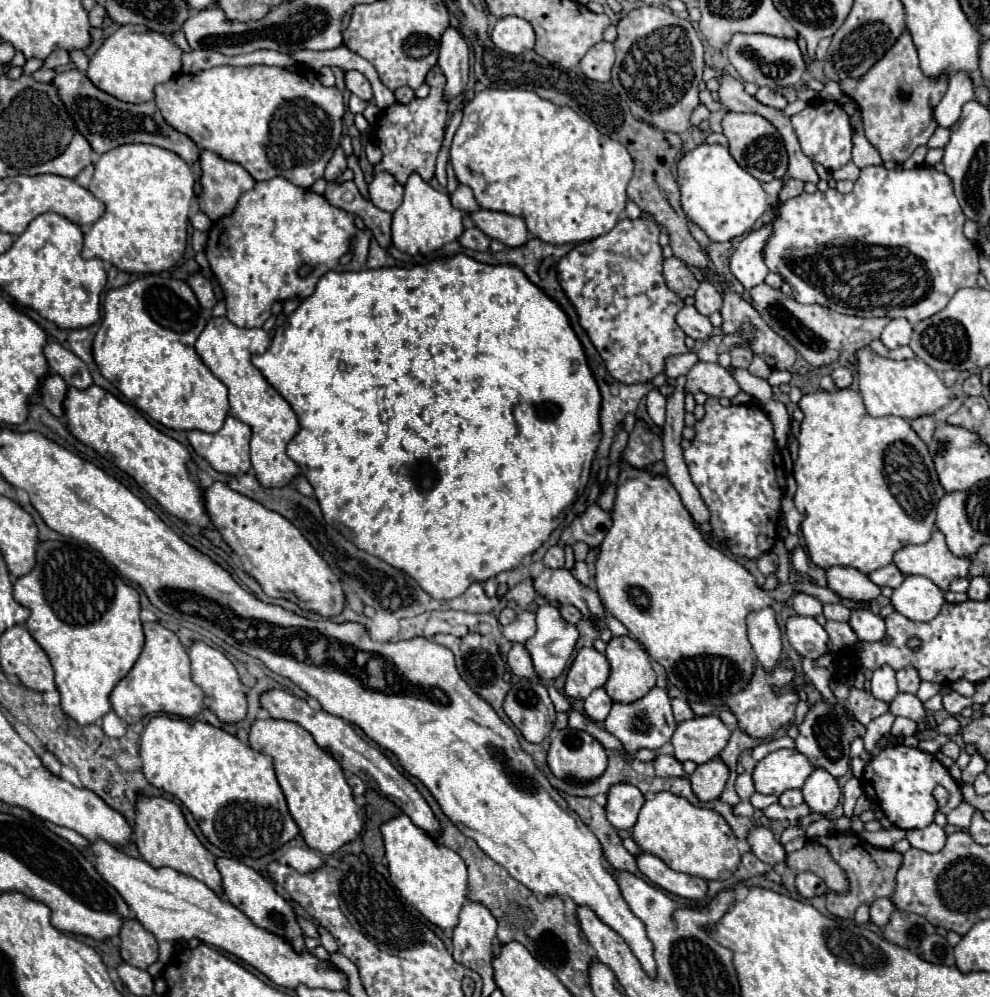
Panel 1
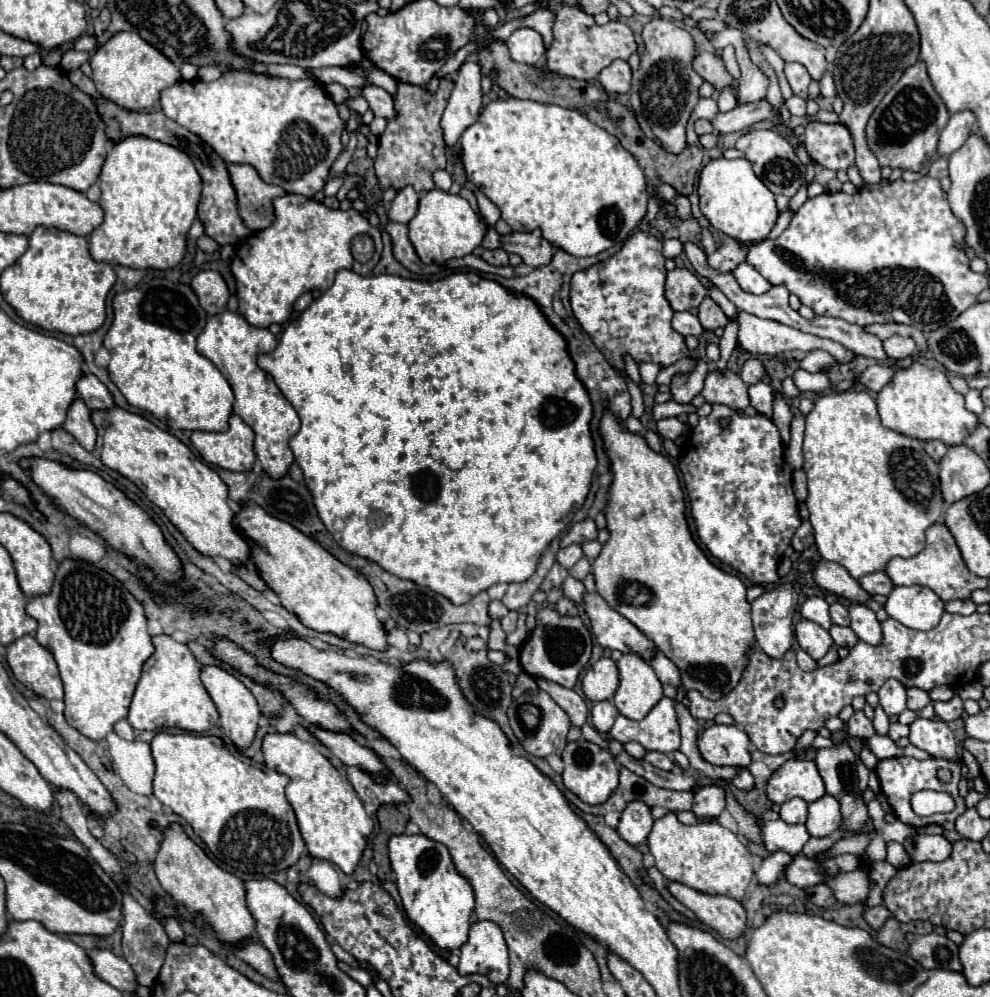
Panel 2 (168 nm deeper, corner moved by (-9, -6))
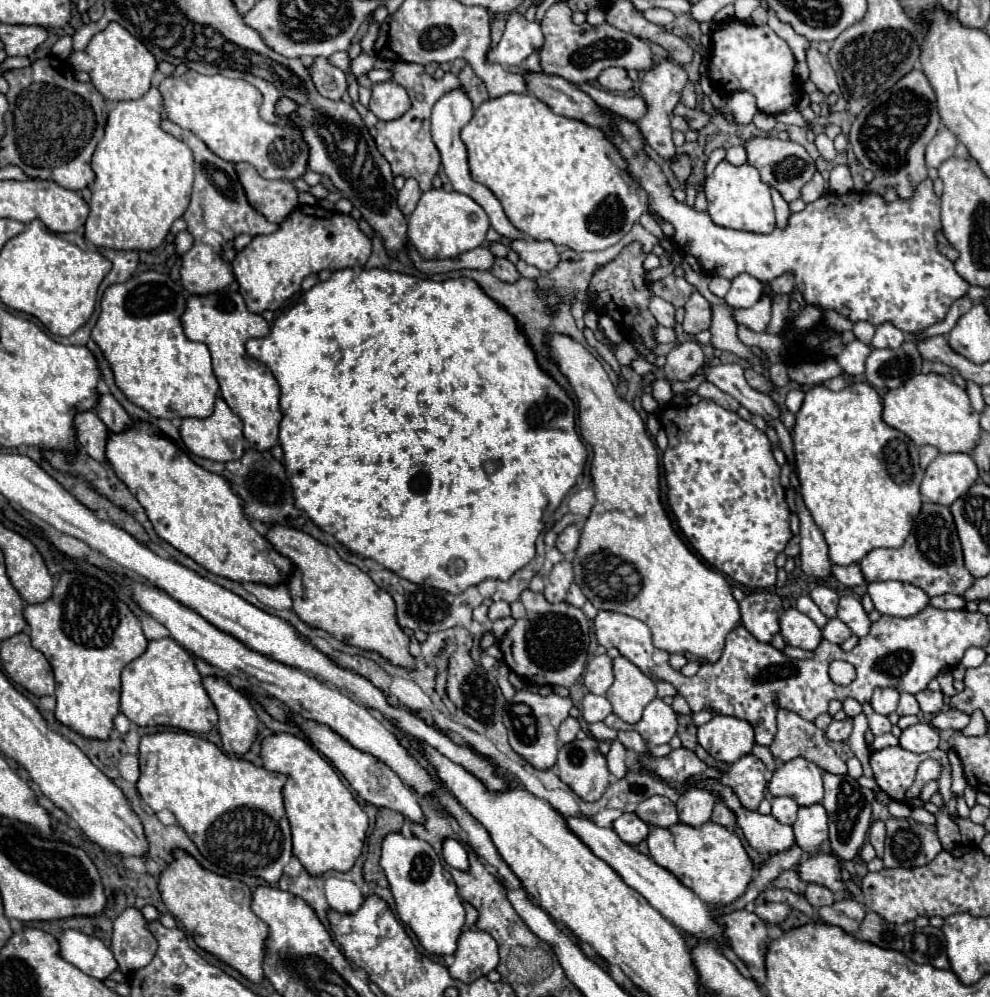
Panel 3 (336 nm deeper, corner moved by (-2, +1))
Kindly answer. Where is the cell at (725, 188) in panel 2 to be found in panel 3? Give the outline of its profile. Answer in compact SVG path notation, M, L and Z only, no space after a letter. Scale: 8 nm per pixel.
M721 160L713 170L713 174L707 176L703 192L709 204L707 212L715 224L757 234L769 234L775 230L775 212L769 196L769 186L761 182L759 170L753 168L751 164L733 166L727 160Z

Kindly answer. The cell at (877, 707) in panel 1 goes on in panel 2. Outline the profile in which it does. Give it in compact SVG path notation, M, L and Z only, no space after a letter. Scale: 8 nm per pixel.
M856 711L848 721L848 737L864 739L864 737L872 737L872 735L876 735L872 721L862 711Z

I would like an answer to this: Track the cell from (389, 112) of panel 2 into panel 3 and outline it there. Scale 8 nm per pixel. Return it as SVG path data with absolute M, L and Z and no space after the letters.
M379 82L371 88L369 110L379 120L395 120L407 112L411 106L407 92L395 82Z

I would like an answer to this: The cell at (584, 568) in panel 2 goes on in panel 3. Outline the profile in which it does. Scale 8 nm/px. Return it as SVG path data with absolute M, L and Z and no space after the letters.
M559 562L553 566L547 584L545 584L545 598L547 602L565 602L565 594L573 582L573 564L571 562Z

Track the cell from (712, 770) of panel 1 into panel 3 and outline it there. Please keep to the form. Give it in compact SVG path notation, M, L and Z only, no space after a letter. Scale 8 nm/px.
M687 788L685 794L677 800L679 820L689 826L701 826L709 822L711 812L715 806L715 796L705 788Z

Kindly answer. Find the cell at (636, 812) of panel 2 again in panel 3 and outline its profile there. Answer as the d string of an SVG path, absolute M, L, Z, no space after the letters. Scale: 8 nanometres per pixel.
M623 812L615 822L613 822L613 830L617 832L617 836L627 842L627 844L639 844L641 840L647 838L649 834L649 826L635 814L635 812Z

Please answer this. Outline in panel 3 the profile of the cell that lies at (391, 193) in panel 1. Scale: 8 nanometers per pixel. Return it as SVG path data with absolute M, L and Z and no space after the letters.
M407 178L405 180L405 186L399 190L399 196L397 196L397 204L399 204L399 210L409 216L417 202L419 202L419 196L421 196L421 190L419 190L419 184L415 178Z

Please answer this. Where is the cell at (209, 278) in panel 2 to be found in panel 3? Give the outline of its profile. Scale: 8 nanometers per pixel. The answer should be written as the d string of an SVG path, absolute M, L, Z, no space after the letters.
M163 118L161 128L167 134L175 136L177 140L185 142L191 148L195 158L195 184L193 184L191 204L183 214L187 222L187 230L195 238L195 244L187 254L183 254L181 284L191 296L209 296L213 292L227 288L235 280L231 266L221 260L221 251L227 240L233 240L239 234L249 234L249 236L271 234L277 230L277 224L267 222L259 212L255 212L249 206L245 192L237 180L233 164L213 154L203 140L199 140L193 132L179 128L175 122Z

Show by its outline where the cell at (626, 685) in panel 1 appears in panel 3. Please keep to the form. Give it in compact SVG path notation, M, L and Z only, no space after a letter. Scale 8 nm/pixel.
M625 656L613 660L613 674L615 682L607 690L607 700L619 718L635 724L641 720L643 708L657 696L655 682Z

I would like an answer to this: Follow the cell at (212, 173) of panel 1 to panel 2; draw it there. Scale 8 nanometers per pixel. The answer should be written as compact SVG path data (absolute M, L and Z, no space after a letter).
M230 165L228 171L238 195L240 217L244 223L254 231L270 227L274 223L272 201L286 195L286 191L278 185L264 183L250 165Z

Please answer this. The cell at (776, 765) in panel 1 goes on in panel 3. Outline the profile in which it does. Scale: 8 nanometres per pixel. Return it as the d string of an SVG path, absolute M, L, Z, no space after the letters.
M793 758L781 764L773 778L767 784L767 790L773 796L789 796L799 806L821 802L823 798L823 780L817 764L805 758Z

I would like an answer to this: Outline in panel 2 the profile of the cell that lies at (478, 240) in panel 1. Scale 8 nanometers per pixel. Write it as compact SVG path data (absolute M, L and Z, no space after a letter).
M484 249L484 251L482 251L482 259L484 259L486 263L490 263L490 265L496 265L496 267L508 265L508 253L506 253L504 249L494 249L494 251Z

